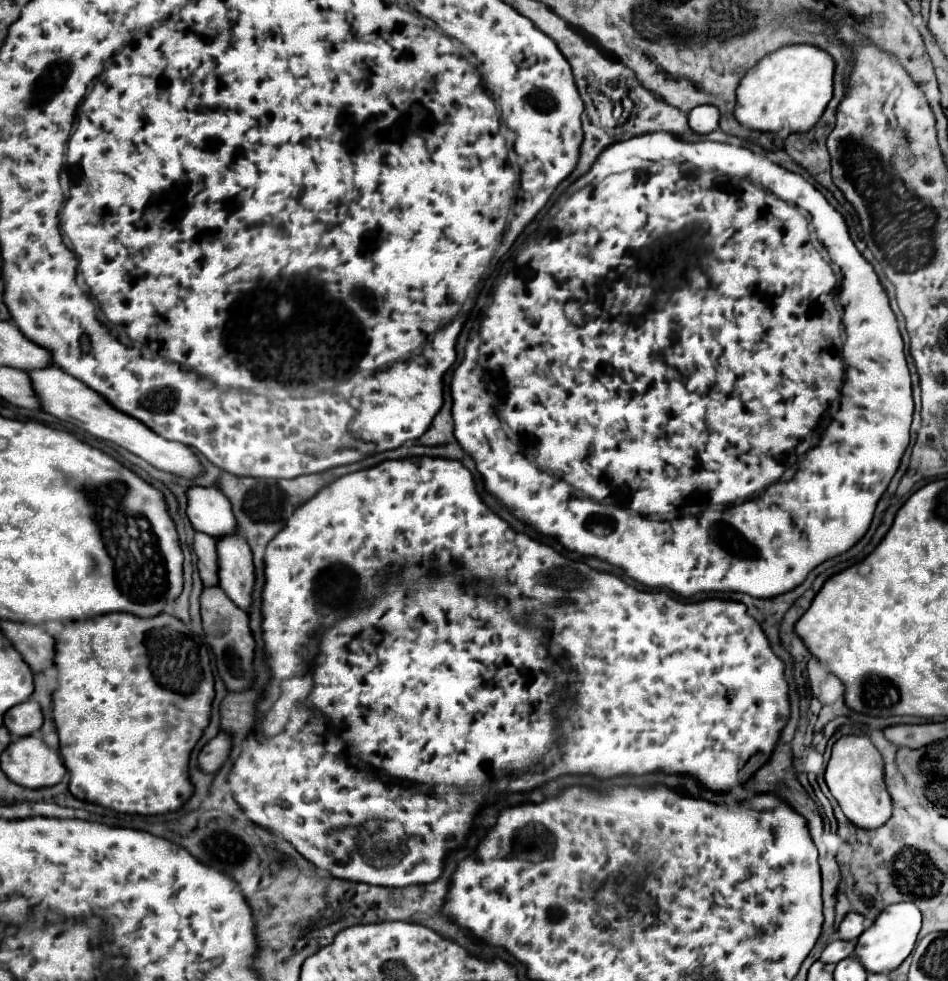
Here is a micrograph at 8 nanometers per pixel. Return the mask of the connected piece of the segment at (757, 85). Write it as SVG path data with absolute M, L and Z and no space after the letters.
M783 46L765 58L761 58L741 80L737 88L737 106L735 118L753 130L761 132L779 132L781 128L789 128L791 132L807 132L815 122L823 116L829 100L833 98L833 74L835 74L835 60L831 54L817 46Z

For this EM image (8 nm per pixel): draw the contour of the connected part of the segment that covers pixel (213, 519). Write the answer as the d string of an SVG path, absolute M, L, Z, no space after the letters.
M193 486L187 492L187 498L187 516L197 532L203 532L215 540L227 534L237 534L231 502L227 502L227 496L221 490Z

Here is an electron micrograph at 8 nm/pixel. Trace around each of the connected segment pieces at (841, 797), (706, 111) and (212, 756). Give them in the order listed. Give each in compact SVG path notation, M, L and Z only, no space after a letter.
M843 736L833 744L833 752L825 770L825 780L843 814L851 822L855 822L855 826L873 830L883 826L883 822L891 818L893 804L883 778L883 758L867 736Z
M705 104L705 106L697 106L689 112L689 126L699 132L699 134L709 134L713 130L719 128L719 108Z
M221 730L213 740L209 740L199 754L199 768L203 772L219 772L231 754L231 734Z

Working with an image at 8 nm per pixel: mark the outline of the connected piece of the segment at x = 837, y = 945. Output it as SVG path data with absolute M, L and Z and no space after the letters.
M833 940L821 954L819 960L823 960L825 964L837 964L841 960L845 960L847 956L851 956L855 950L855 942L845 942L845 940Z

